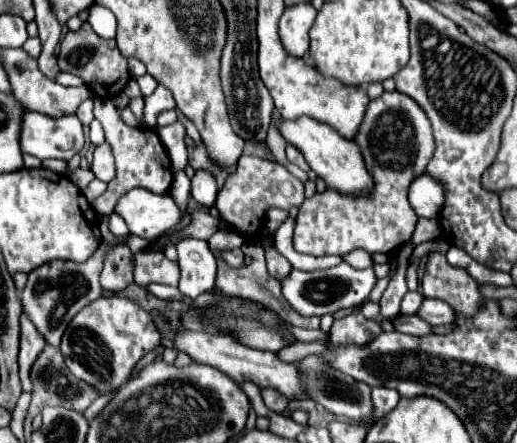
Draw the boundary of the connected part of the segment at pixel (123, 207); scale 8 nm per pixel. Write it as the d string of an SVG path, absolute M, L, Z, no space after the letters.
M131 189L125 193L119 199L115 213L125 219L131 235L143 239L155 239L183 221L183 211L171 193L157 195L147 189Z

